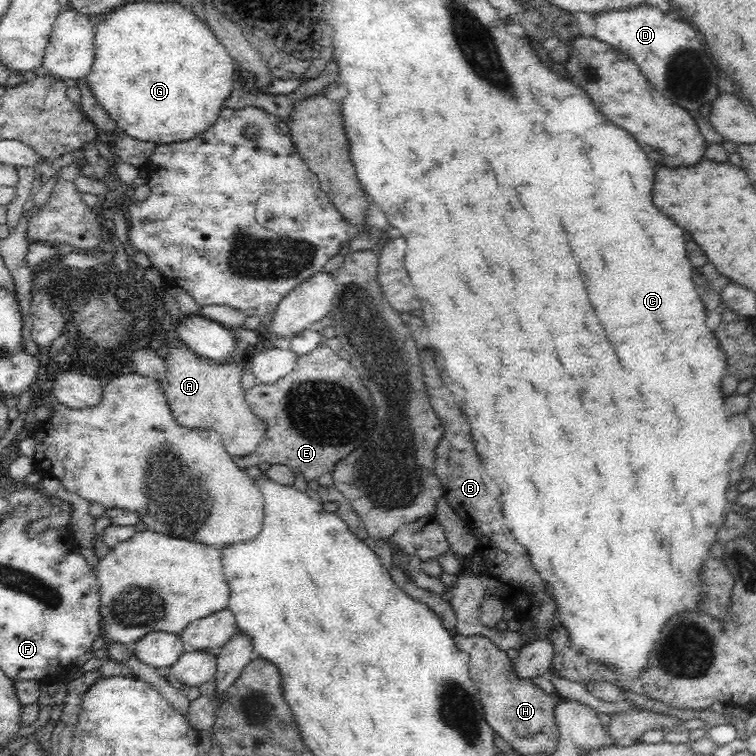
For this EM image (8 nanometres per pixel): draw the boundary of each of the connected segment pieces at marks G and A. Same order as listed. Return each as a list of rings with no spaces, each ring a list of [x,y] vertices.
[[[178,2],[128,4],[95,26],[95,59],[84,79],[96,102],[128,136],[155,145],[186,142],[217,121],[235,89],[238,73],[223,43],[191,11]]]
[[[172,348],[165,364],[166,375],[160,383],[176,423],[200,430],[214,430],[223,439],[225,451],[232,458],[252,456],[260,446],[267,427],[252,413],[245,392],[242,392],[240,378],[245,372],[242,366],[200,360],[190,348],[188,352],[184,352],[184,348]]]

